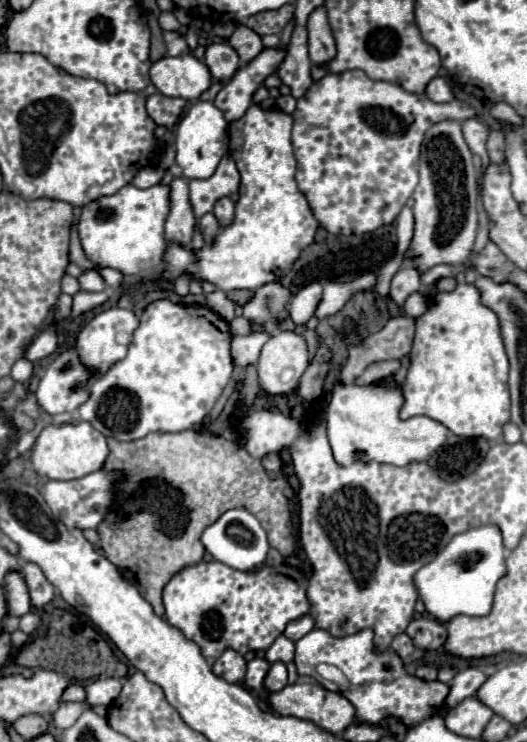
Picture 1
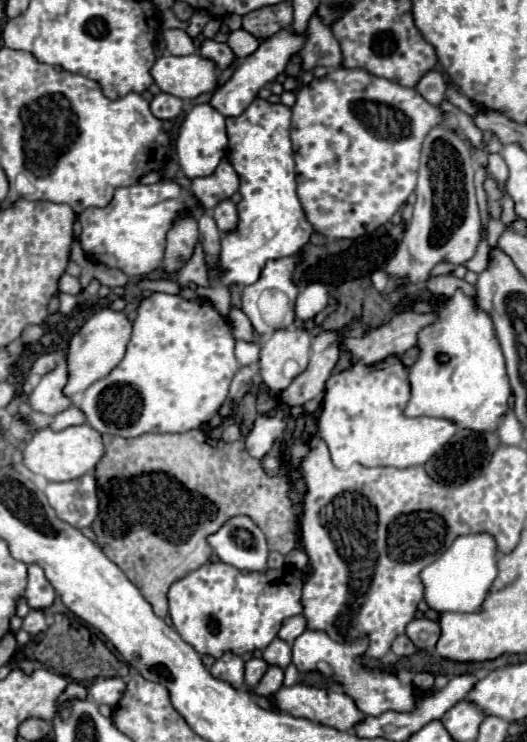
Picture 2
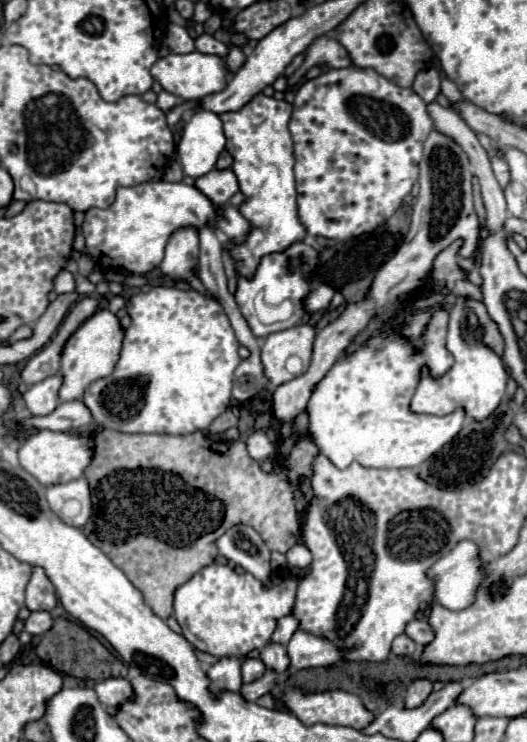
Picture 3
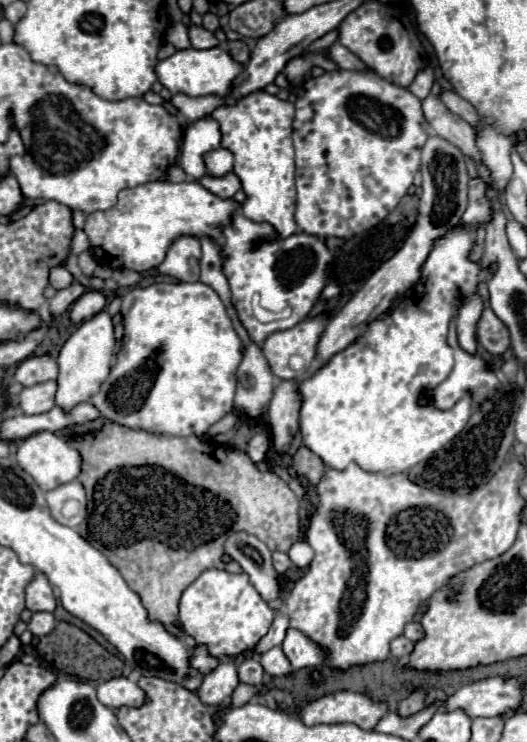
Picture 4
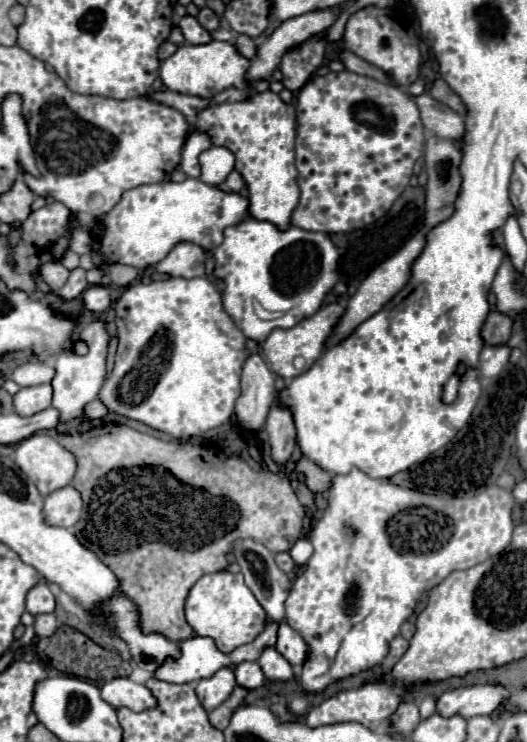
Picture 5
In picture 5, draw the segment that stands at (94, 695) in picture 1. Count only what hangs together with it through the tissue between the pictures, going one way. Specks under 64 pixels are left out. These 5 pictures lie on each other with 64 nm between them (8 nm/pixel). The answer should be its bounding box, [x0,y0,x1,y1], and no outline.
[102,678,156,712]

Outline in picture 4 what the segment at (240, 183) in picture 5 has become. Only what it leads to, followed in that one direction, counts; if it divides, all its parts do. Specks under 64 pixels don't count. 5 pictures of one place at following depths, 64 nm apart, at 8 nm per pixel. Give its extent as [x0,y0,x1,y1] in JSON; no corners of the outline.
[200,172,242,198]

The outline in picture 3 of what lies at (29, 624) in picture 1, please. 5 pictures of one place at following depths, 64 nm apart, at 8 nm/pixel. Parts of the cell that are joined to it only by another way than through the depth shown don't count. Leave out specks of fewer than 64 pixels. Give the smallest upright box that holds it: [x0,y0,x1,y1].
[26,612,52,634]

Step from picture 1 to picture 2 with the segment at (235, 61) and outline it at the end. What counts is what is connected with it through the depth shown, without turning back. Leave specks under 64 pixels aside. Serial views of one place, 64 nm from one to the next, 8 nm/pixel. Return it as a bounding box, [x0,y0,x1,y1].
[200,40,234,68]

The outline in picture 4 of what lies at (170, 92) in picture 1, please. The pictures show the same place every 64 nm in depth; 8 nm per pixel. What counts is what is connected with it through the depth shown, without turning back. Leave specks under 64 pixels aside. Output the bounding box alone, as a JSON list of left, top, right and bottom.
[156,46,244,96]

